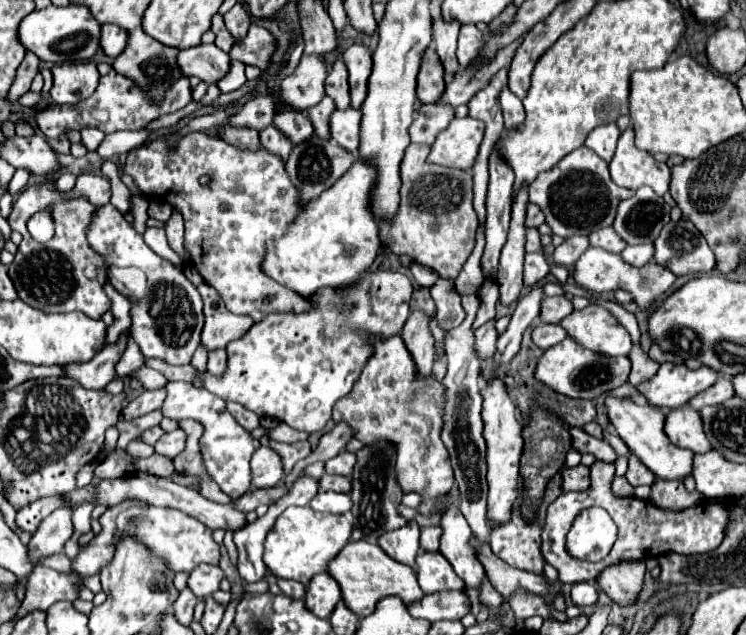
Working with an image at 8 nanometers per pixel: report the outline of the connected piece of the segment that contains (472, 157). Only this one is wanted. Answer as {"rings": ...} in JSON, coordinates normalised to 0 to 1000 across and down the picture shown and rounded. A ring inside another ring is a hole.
{"rings":[[[609,186],[598,205],[592,205],[579,227],[579,239],[574,246],[576,255],[630,268],[638,255],[641,233],[649,214],[649,195],[635,186]]]}

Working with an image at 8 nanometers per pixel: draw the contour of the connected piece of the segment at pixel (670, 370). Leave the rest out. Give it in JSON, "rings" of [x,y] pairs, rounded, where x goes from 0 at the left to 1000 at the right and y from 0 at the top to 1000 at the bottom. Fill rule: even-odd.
{"rings":[[[890,570],[871,598],[855,605],[853,611],[874,639],[903,646],[920,639],[925,627],[952,611],[960,602],[960,592],[962,589],[946,576],[925,583],[917,573]]]}

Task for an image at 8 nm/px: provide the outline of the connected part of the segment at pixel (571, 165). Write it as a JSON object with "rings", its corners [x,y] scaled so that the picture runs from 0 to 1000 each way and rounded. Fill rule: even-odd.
{"rings":[[[777,230],[753,249],[737,271],[721,274],[710,290],[710,318],[721,321],[732,337],[732,353],[743,369],[764,375],[772,369],[788,372],[796,362],[812,359],[823,350],[828,318],[850,309],[847,299],[831,296],[815,274],[815,255],[802,249],[791,233]]]}

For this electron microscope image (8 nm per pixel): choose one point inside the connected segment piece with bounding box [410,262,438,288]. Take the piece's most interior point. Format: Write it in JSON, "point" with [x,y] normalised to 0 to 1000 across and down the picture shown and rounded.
{"point":[568,435]}

